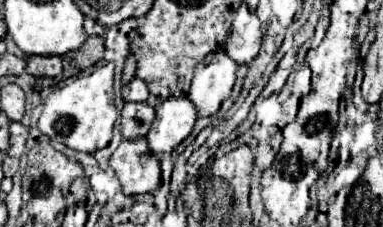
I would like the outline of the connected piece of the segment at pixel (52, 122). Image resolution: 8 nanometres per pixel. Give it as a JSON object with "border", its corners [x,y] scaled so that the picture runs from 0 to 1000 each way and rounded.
{"border":[[[279,278],[248,304],[238,330],[201,339],[175,383],[138,401],[112,454],[112,498],[102,515],[107,586],[196,665],[248,674],[253,656],[269,656],[290,621],[295,551],[305,533],[305,480],[295,454],[295,304],[300,278]]]}

